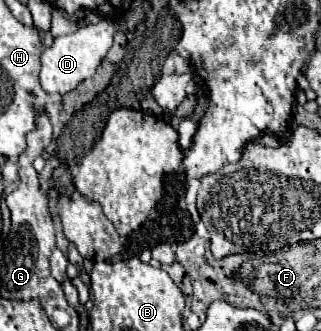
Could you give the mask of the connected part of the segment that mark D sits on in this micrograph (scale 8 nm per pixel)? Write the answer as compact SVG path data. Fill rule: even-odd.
M100 20L98 24L84 26L72 34L54 38L54 44L46 48L40 56L40 84L48 94L66 94L74 90L86 78L92 78L106 52L112 46L112 36L116 32L116 24L112 20Z

